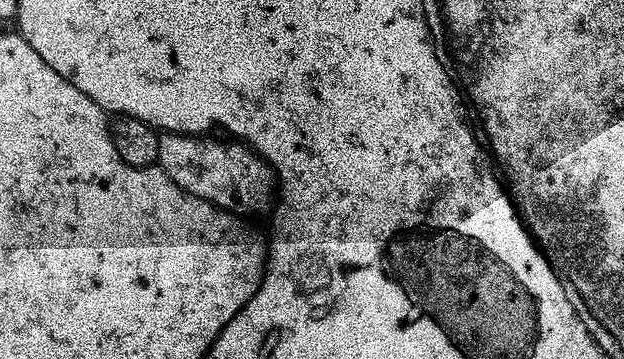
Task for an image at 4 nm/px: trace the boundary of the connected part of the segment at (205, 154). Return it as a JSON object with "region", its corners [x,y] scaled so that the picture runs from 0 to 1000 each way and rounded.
{"region":[[[285,368],[258,376],[250,396],[253,465],[287,524],[361,591],[375,591],[391,607],[397,607],[402,591],[428,593],[439,568],[439,482],[423,437],[389,396],[333,384],[327,373]]]}

